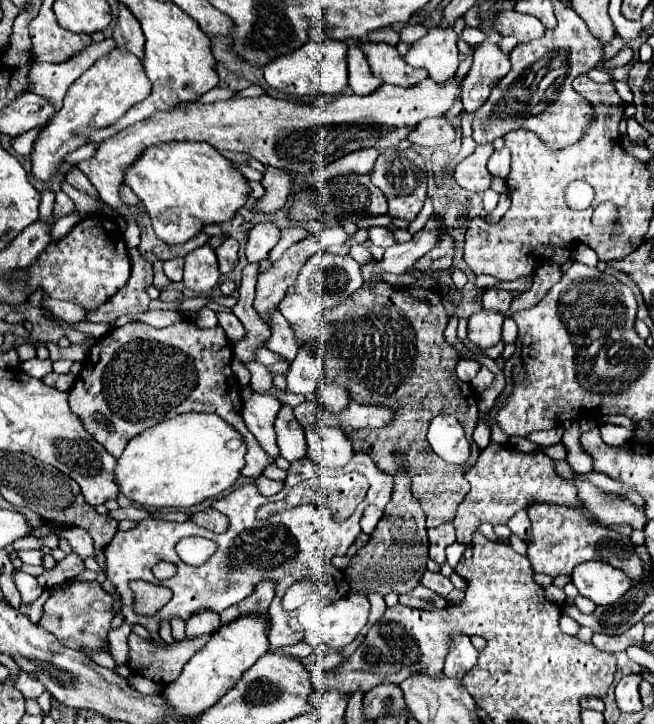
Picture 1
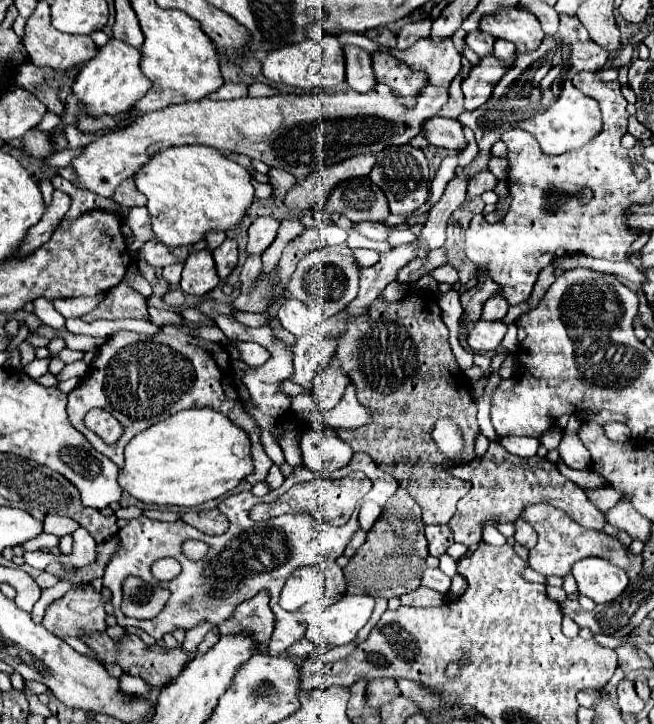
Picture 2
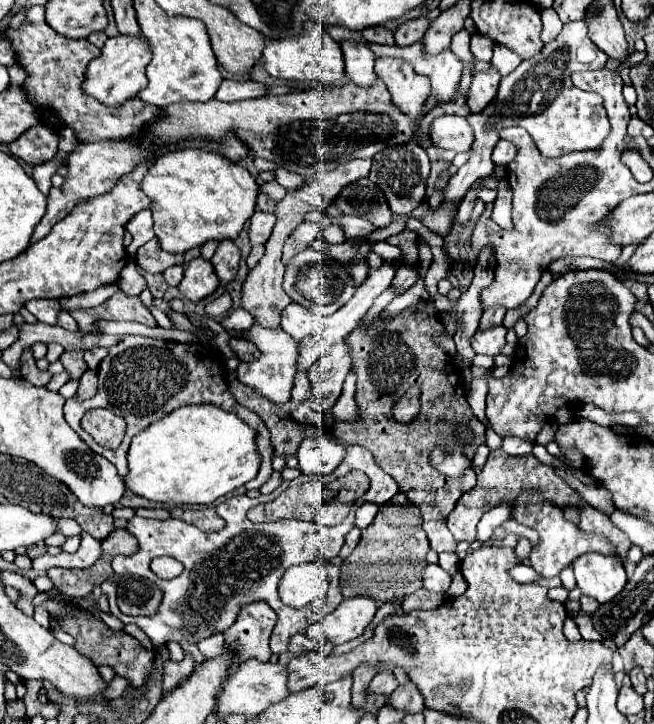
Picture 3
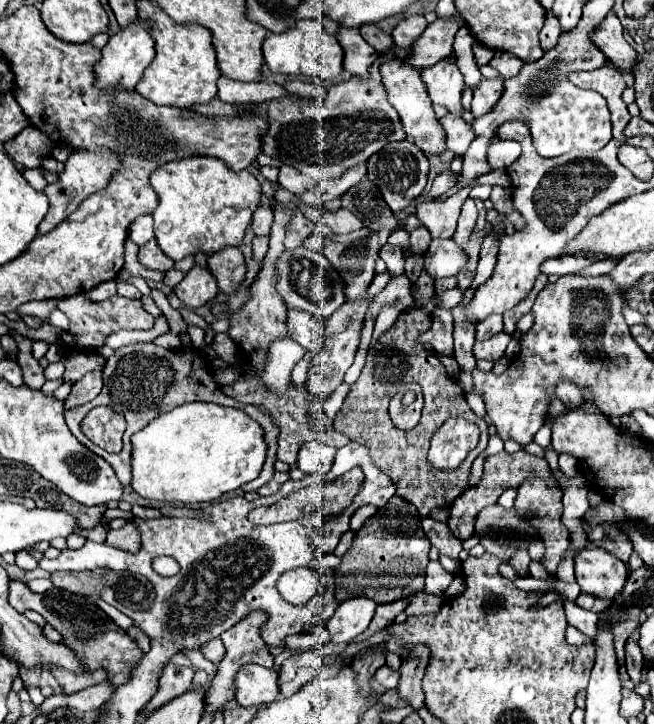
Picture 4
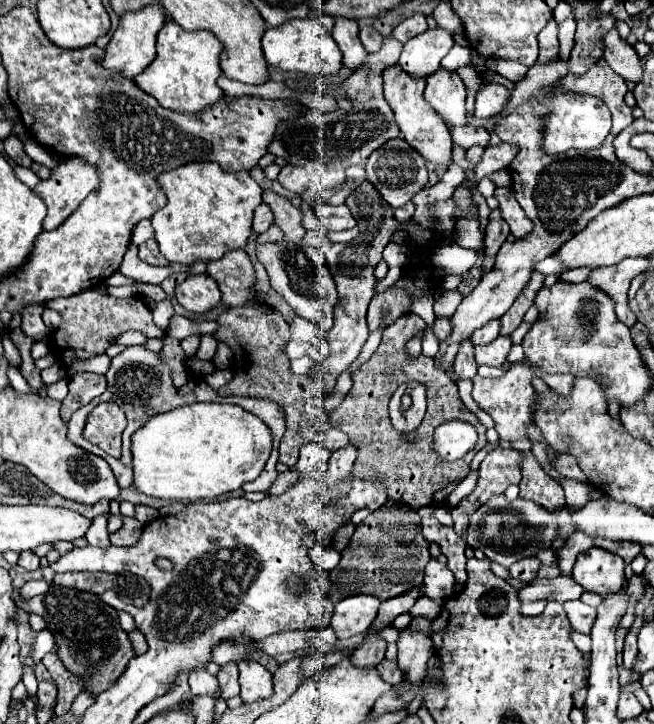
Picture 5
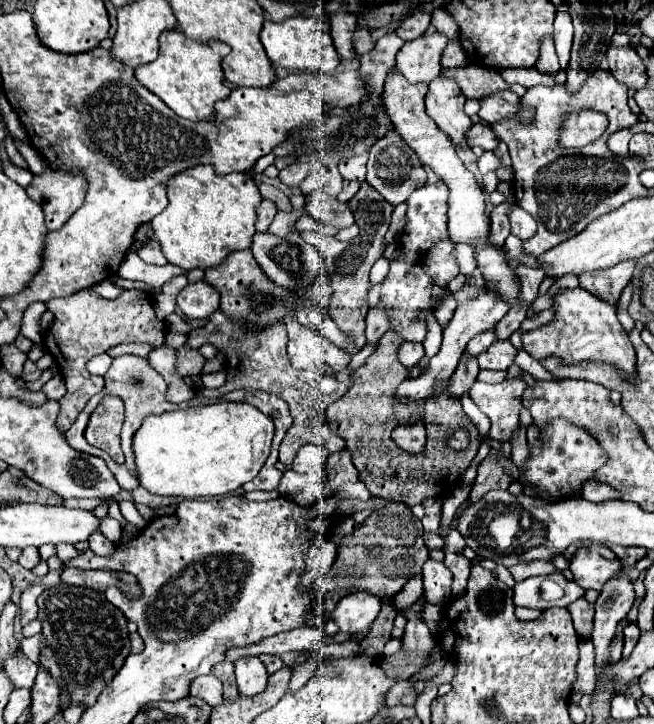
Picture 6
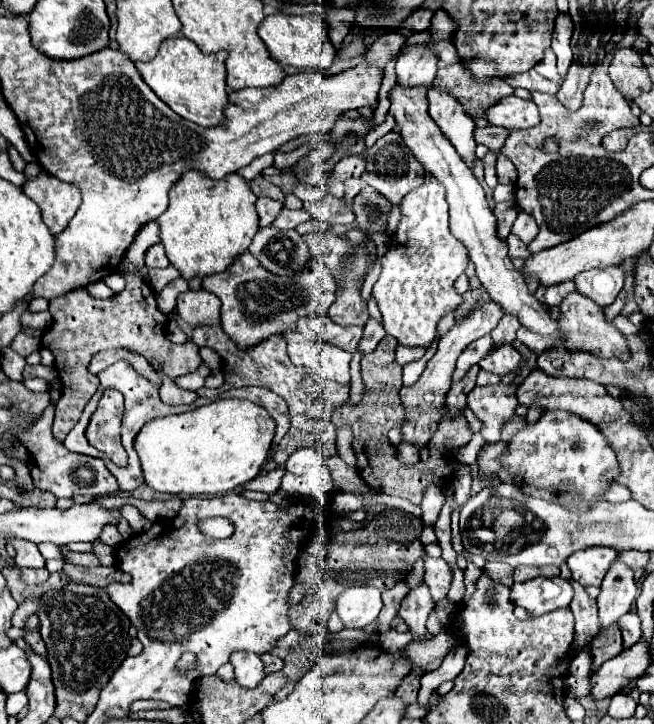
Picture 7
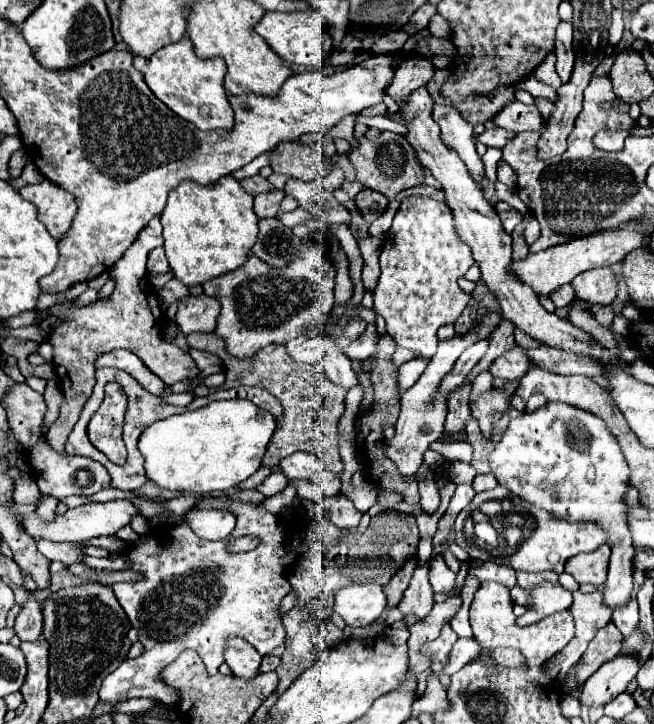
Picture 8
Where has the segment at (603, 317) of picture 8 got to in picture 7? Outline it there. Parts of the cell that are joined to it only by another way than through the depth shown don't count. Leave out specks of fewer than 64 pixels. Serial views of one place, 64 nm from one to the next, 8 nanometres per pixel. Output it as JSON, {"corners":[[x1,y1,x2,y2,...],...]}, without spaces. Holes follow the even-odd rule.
{"corners":[[622,290,616,300,610,305,604,308,604,313,606,314,606,318,610,320,610,322,620,314,620,311,622,310,626,299,626,293,624,290]]}

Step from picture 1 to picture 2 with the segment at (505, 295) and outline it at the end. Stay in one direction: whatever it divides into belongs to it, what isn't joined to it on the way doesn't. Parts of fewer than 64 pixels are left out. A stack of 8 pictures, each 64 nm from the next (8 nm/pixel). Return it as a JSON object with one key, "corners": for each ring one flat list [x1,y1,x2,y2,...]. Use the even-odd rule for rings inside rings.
{"corners":[[494,294,484,302,482,316,484,316,484,320,502,320,506,316,506,312,508,312,508,302,504,300,504,296]]}

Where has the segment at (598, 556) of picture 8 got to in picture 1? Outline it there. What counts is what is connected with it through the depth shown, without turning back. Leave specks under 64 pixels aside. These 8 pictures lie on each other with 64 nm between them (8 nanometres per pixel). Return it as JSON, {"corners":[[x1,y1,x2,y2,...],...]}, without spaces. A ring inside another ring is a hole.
{"corners":[[596,560,576,566,572,582,578,592,590,598,596,606,616,604,616,600,620,600,620,596,624,596,624,592,632,586,632,580,624,572]]}

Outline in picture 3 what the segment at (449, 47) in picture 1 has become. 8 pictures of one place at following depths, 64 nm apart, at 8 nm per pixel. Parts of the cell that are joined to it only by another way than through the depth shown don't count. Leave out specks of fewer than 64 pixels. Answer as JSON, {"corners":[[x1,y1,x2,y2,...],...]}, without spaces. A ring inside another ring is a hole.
{"corners":[[366,42,366,44,370,46,370,50,376,56,402,58,402,60,410,62,418,74,428,76,432,82,432,94,440,102,448,102,454,98,464,64,458,60,458,56,450,48,440,52,440,56,424,56,424,44,420,44,420,42,416,42,408,48,380,46,380,44,372,44,372,42]]}

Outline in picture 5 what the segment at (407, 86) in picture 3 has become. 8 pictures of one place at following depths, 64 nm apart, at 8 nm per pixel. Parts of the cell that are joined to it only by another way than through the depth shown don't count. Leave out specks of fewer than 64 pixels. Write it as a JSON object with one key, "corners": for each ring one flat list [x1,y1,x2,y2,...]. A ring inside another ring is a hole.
{"corners":[[394,64,384,70,384,98,390,104,390,108,394,110,396,124,402,132,402,138,414,150,418,150,428,162,442,166,450,160,452,138,450,138,450,130,440,120,440,116,436,116,436,112,432,112,432,108,428,108,428,104,424,100,424,86,426,86,426,80,412,80,412,76,408,76,408,72,404,72,400,68,400,64]]}

